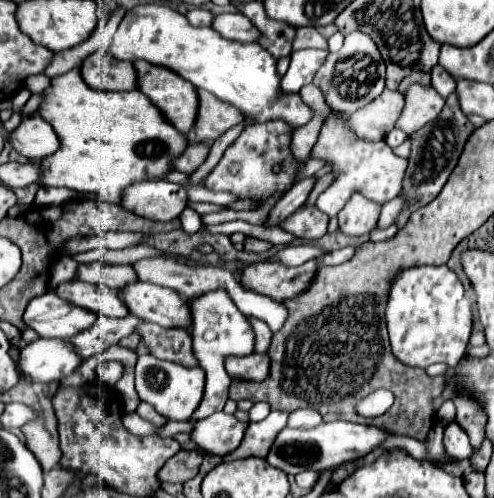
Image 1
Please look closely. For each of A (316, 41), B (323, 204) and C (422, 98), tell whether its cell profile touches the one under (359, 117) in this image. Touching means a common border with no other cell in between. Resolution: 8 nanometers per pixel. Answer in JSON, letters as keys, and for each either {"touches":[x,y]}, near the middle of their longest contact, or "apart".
{"A":"apart","B":{"touches":[357,133]},"C":{"touches":[401,110]}}

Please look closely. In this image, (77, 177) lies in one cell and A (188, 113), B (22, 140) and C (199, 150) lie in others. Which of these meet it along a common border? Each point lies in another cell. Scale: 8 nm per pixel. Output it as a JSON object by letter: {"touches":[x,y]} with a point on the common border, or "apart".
{"A":{"touches":[161,112]},"B":{"touches":[56,133]},"C":{"touches":[179,156]}}

